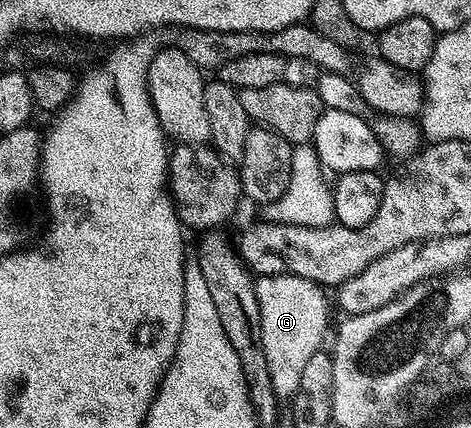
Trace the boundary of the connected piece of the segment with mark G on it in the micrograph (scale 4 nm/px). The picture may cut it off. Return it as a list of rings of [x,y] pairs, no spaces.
[[[294,274],[259,276],[255,280],[257,306],[260,309],[259,341],[269,371],[275,398],[286,401],[300,385],[301,372],[312,355],[319,352],[328,321],[325,290],[312,280]]]

